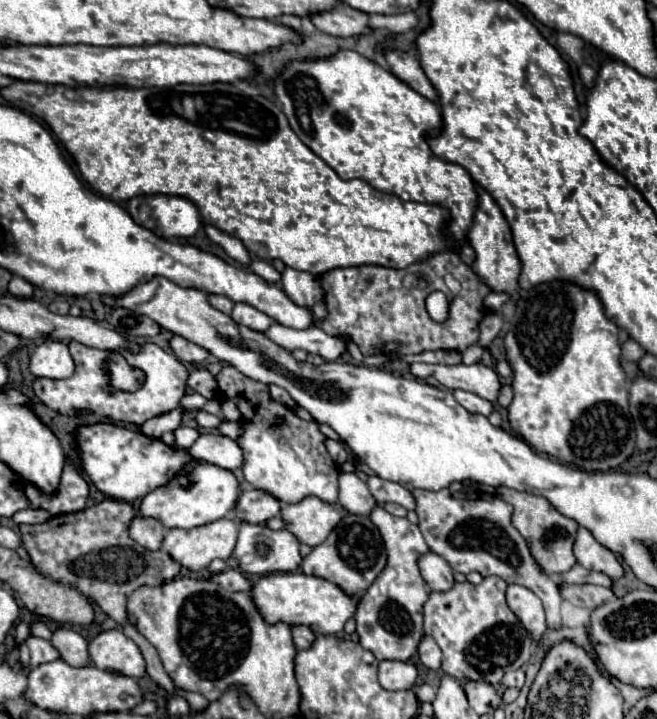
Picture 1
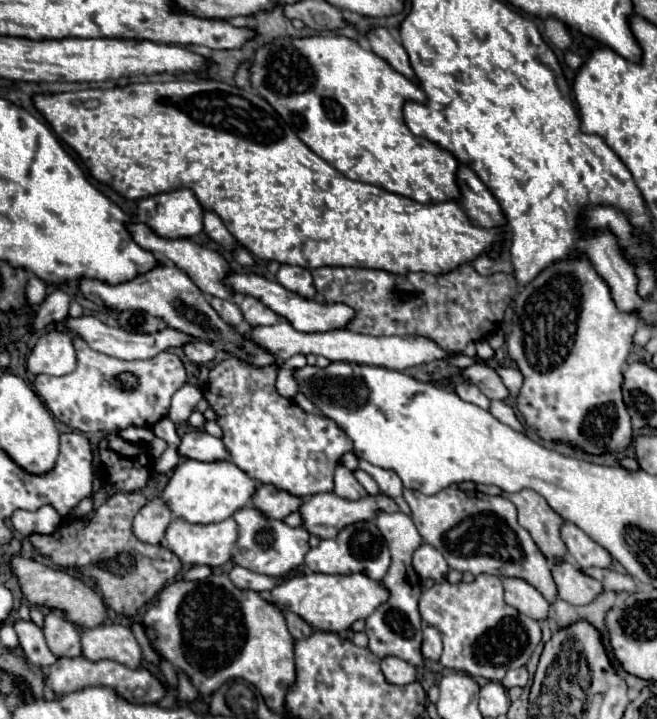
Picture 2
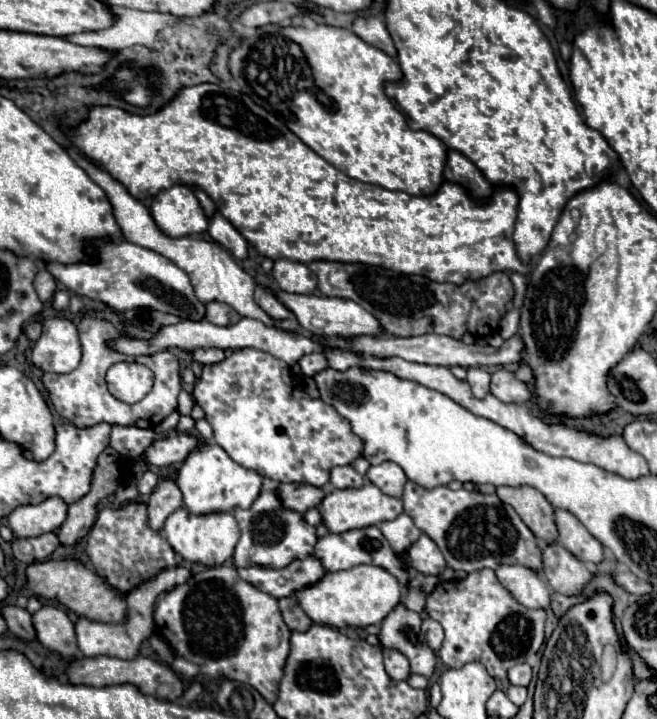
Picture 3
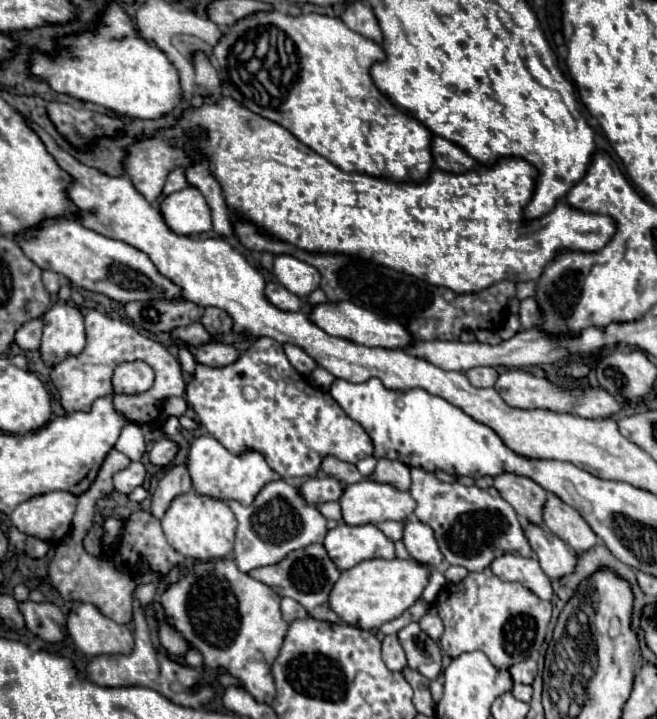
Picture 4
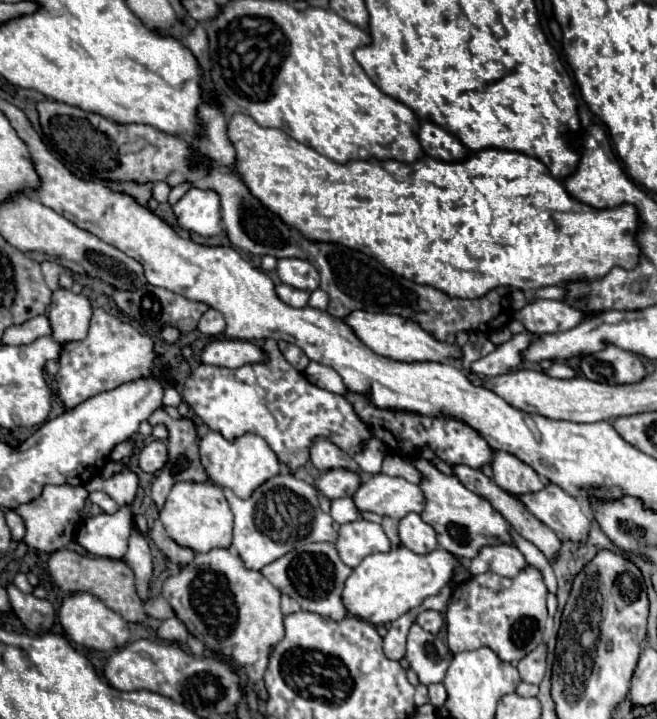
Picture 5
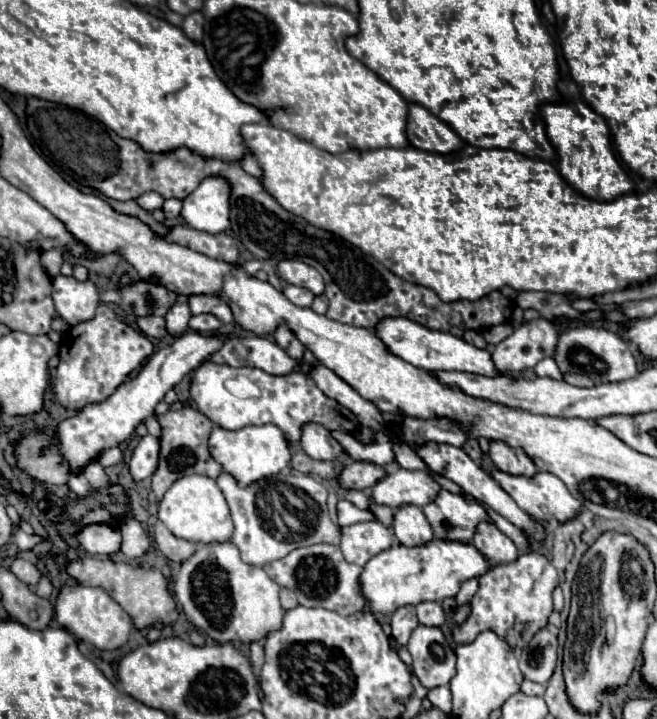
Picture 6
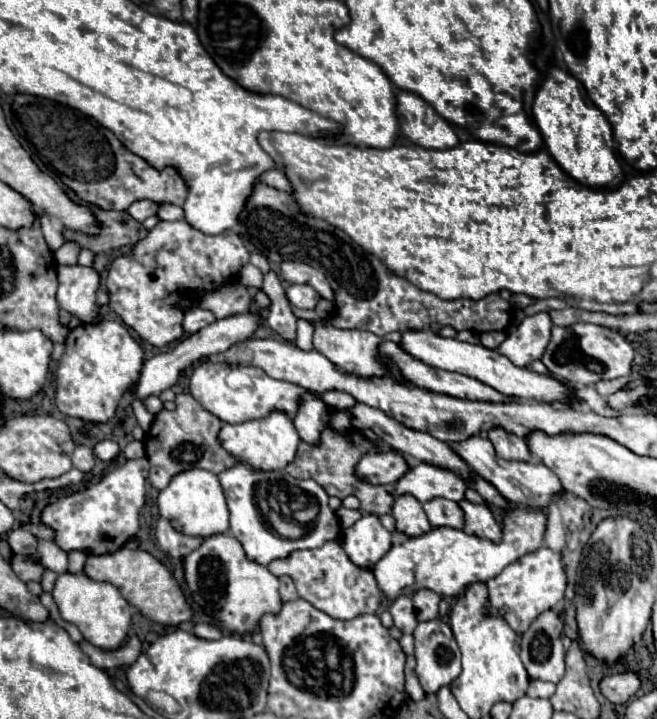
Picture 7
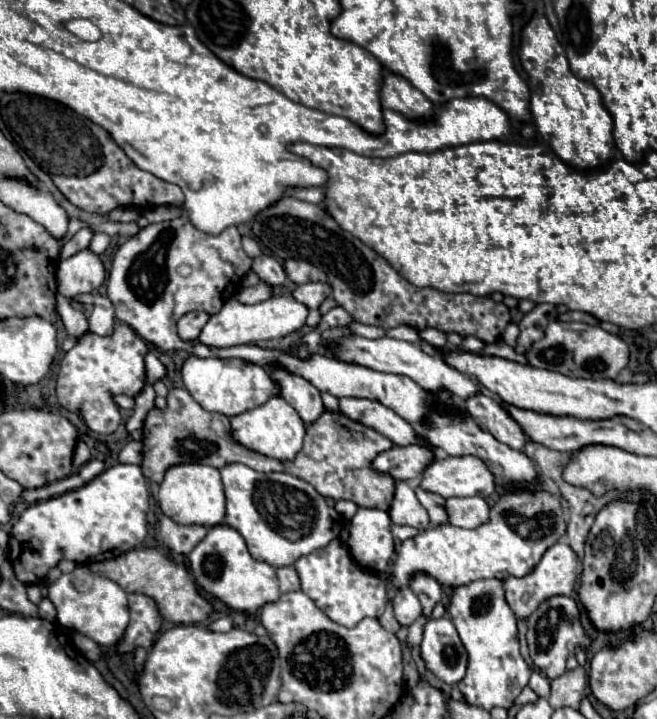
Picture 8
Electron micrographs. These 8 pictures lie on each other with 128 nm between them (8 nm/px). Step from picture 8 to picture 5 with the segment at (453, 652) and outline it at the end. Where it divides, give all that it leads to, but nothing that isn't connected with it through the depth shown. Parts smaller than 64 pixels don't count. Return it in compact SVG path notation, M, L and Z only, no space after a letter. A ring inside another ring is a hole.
M414 624L408 634L406 660L410 662L410 668L418 674L420 682L430 686L444 680L446 670L452 662L452 654L438 636Z

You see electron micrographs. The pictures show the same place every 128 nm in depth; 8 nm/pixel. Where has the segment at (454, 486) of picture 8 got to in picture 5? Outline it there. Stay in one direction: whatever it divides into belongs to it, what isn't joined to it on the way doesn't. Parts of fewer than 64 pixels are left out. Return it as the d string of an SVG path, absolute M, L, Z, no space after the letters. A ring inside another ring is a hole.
M374 474L362 482L354 494L354 504L360 512L370 510L380 516L400 520L408 512L422 512L426 506L424 492L418 484L400 476Z

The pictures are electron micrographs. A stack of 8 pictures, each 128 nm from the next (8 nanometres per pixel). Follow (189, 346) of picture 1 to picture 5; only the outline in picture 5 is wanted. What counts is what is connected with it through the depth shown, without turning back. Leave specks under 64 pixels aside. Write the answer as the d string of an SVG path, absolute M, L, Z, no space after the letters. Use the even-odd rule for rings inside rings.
M220 339L208 344L202 352L204 364L240 368L244 364L262 363L268 360L266 350L246 340Z

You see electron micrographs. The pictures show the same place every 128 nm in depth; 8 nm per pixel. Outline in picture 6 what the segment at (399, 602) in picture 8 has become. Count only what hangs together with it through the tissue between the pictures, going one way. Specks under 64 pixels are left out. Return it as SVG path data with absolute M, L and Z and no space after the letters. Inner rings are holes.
M402 606L392 614L392 646L400 648L404 644L408 644L408 638L412 634L412 630L418 626L418 616L416 616L416 608L414 606Z

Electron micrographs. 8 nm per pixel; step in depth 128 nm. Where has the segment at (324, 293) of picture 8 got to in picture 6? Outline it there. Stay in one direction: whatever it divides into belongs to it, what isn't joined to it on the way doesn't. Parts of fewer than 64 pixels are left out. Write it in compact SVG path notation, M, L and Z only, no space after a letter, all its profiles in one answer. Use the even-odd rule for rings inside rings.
M286 286L284 290L284 296L294 304L294 306L300 306L300 308L310 308L312 306L312 300L314 300L314 294L306 288L300 288L300 286Z

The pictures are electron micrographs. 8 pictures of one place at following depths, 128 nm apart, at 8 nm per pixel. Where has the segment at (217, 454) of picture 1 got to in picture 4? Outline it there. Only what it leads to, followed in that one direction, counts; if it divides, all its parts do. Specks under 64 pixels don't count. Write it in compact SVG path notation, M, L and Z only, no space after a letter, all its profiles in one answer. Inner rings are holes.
M158 440L158 442L154 442L154 446L148 452L150 464L154 464L154 466L168 466L174 460L176 452L178 452L176 442L172 442L172 440Z

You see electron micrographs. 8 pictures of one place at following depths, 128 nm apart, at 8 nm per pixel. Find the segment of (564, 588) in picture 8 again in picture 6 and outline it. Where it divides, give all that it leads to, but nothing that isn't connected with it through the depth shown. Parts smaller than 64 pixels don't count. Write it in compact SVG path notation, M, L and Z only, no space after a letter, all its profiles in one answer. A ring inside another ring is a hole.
M520 552L514 562L492 566L492 570L480 578L480 588L470 600L470 618L454 628L454 642L472 642L478 632L492 628L500 638L506 638L510 646L526 646L526 642L548 624L548 616L552 614L552 592L558 584L560 580L554 564L540 552Z

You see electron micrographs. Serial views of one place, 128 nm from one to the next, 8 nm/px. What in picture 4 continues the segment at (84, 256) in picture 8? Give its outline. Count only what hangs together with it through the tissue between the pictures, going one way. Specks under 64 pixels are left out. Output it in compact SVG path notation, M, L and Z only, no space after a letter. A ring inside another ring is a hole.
M58 300L44 316L44 336L40 354L46 364L58 364L70 354L78 354L86 344L84 314L72 304Z

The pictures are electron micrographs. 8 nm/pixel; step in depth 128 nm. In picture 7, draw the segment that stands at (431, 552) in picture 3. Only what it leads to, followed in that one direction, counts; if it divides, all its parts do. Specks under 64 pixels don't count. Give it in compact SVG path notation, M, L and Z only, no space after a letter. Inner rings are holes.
M410 494L396 496L392 506L392 516L396 518L398 532L406 536L420 536L430 530L430 522L422 510L422 504Z

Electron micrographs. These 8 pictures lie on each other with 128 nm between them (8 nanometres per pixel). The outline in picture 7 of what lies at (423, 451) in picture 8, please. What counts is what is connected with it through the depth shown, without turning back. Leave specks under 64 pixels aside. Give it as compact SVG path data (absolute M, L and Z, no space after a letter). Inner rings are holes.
M370 452L358 462L358 476L370 484L398 482L410 470L400 452Z

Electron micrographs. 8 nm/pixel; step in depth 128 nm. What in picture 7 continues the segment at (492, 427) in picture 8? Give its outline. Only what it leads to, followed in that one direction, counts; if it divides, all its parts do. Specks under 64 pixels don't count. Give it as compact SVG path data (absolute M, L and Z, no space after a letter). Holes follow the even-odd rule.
M492 428L488 432L488 438L494 444L494 450L500 458L510 458L510 460L530 460L530 450L524 438L518 438L516 434L506 432L504 428Z

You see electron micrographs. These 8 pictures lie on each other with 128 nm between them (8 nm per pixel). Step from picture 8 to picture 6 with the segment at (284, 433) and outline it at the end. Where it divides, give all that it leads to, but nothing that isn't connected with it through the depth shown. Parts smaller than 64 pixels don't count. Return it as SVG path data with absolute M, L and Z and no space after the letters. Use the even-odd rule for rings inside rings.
M274 424L244 426L240 430L226 430L216 426L210 434L210 454L214 456L216 462L222 464L224 472L238 478L240 486L248 486L258 478L278 474L282 468L286 468L290 464L292 444L284 436L284 432Z

